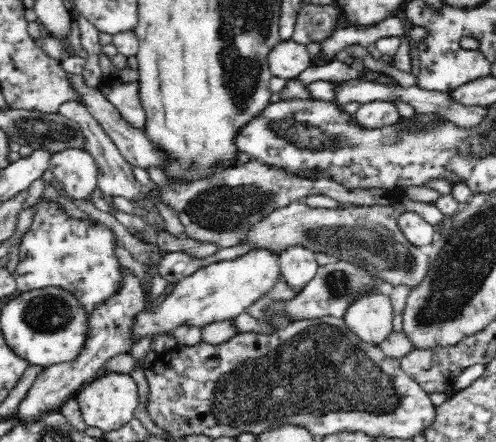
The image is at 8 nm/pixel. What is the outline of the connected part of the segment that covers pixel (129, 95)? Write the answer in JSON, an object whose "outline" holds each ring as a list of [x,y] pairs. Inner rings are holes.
{"outline":[[[137,81],[130,83],[119,83],[114,87],[101,86],[105,96],[117,106],[123,118],[131,126],[143,129],[145,122],[145,110],[139,100]]]}

